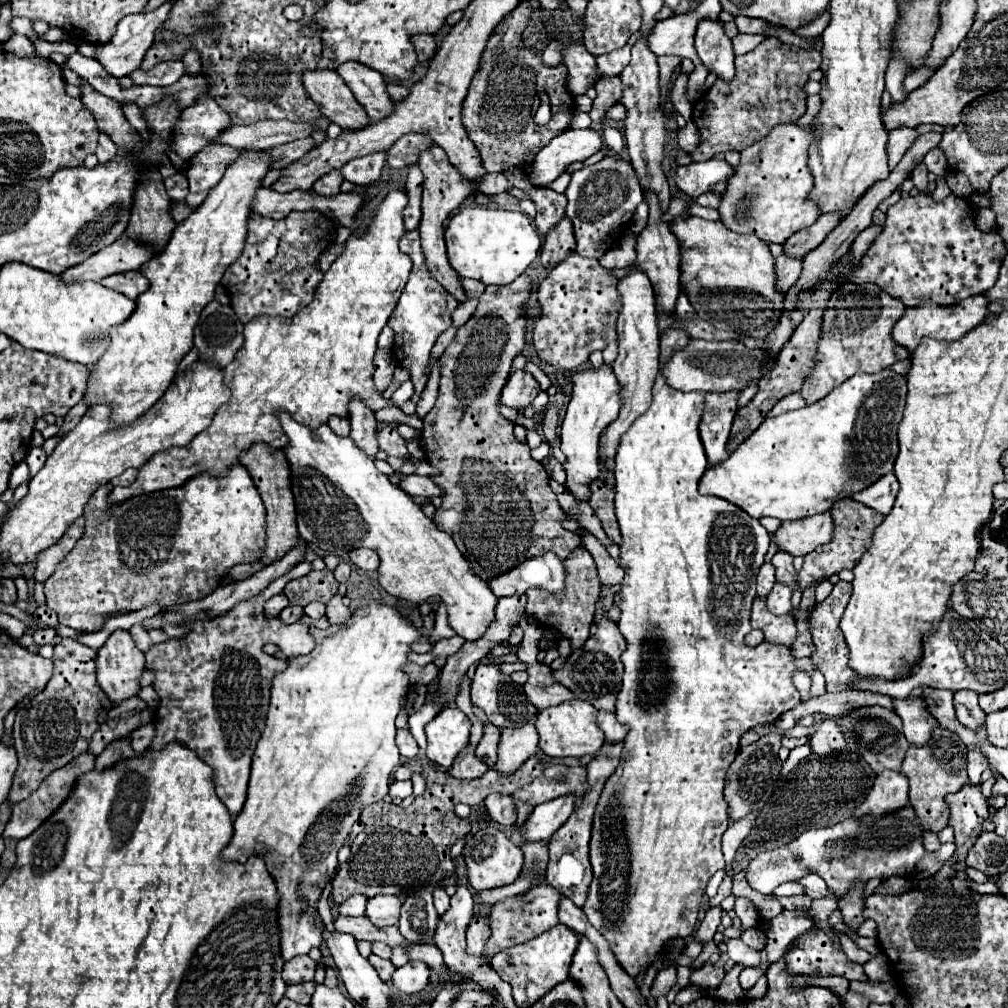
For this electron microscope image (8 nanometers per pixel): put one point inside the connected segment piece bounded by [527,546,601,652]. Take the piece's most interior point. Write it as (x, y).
(571, 614)

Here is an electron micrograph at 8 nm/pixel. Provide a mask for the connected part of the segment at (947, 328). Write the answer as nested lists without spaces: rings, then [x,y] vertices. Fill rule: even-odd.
[[[983,294],[969,296],[969,298],[959,300],[957,304],[949,304],[949,306],[937,304],[933,300],[925,300],[919,306],[913,306],[913,308],[905,310],[905,316],[901,316],[901,320],[897,320],[897,324],[893,328],[893,338],[895,338],[897,344],[905,346],[909,350],[909,354],[917,348],[921,336],[929,336],[929,338],[935,338],[935,340],[959,340],[973,326],[983,322],[983,318],[989,312],[987,306],[989,306],[989,300]],[[913,334],[915,334],[915,342],[913,342]]]

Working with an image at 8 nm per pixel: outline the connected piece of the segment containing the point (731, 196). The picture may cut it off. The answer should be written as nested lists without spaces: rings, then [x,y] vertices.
[[[779,124],[775,126],[763,140],[755,142],[753,146],[741,152],[741,162],[737,172],[727,180],[727,190],[723,194],[723,202],[719,206],[721,222],[725,226],[741,226],[741,234],[755,234],[765,242],[779,242],[783,244],[791,234],[811,226],[819,218],[819,208],[815,200],[809,200],[809,192],[813,190],[813,174],[809,172],[809,146],[815,140],[817,126],[811,124],[807,128],[793,124]]]

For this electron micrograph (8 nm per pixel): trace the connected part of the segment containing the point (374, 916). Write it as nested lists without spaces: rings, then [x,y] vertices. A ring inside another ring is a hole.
[[[373,896],[367,902],[367,918],[377,928],[397,926],[399,910],[401,910],[401,900],[397,896]]]

